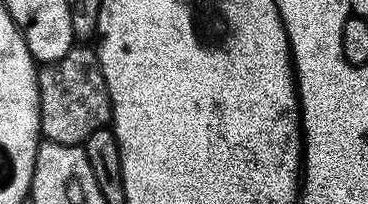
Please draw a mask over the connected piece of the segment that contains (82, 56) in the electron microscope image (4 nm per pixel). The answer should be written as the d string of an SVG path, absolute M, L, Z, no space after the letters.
M76 48L52 66L39 70L39 111L42 137L53 144L83 146L99 130L108 129L113 122L111 93L105 84L105 72L98 53L91 48Z

